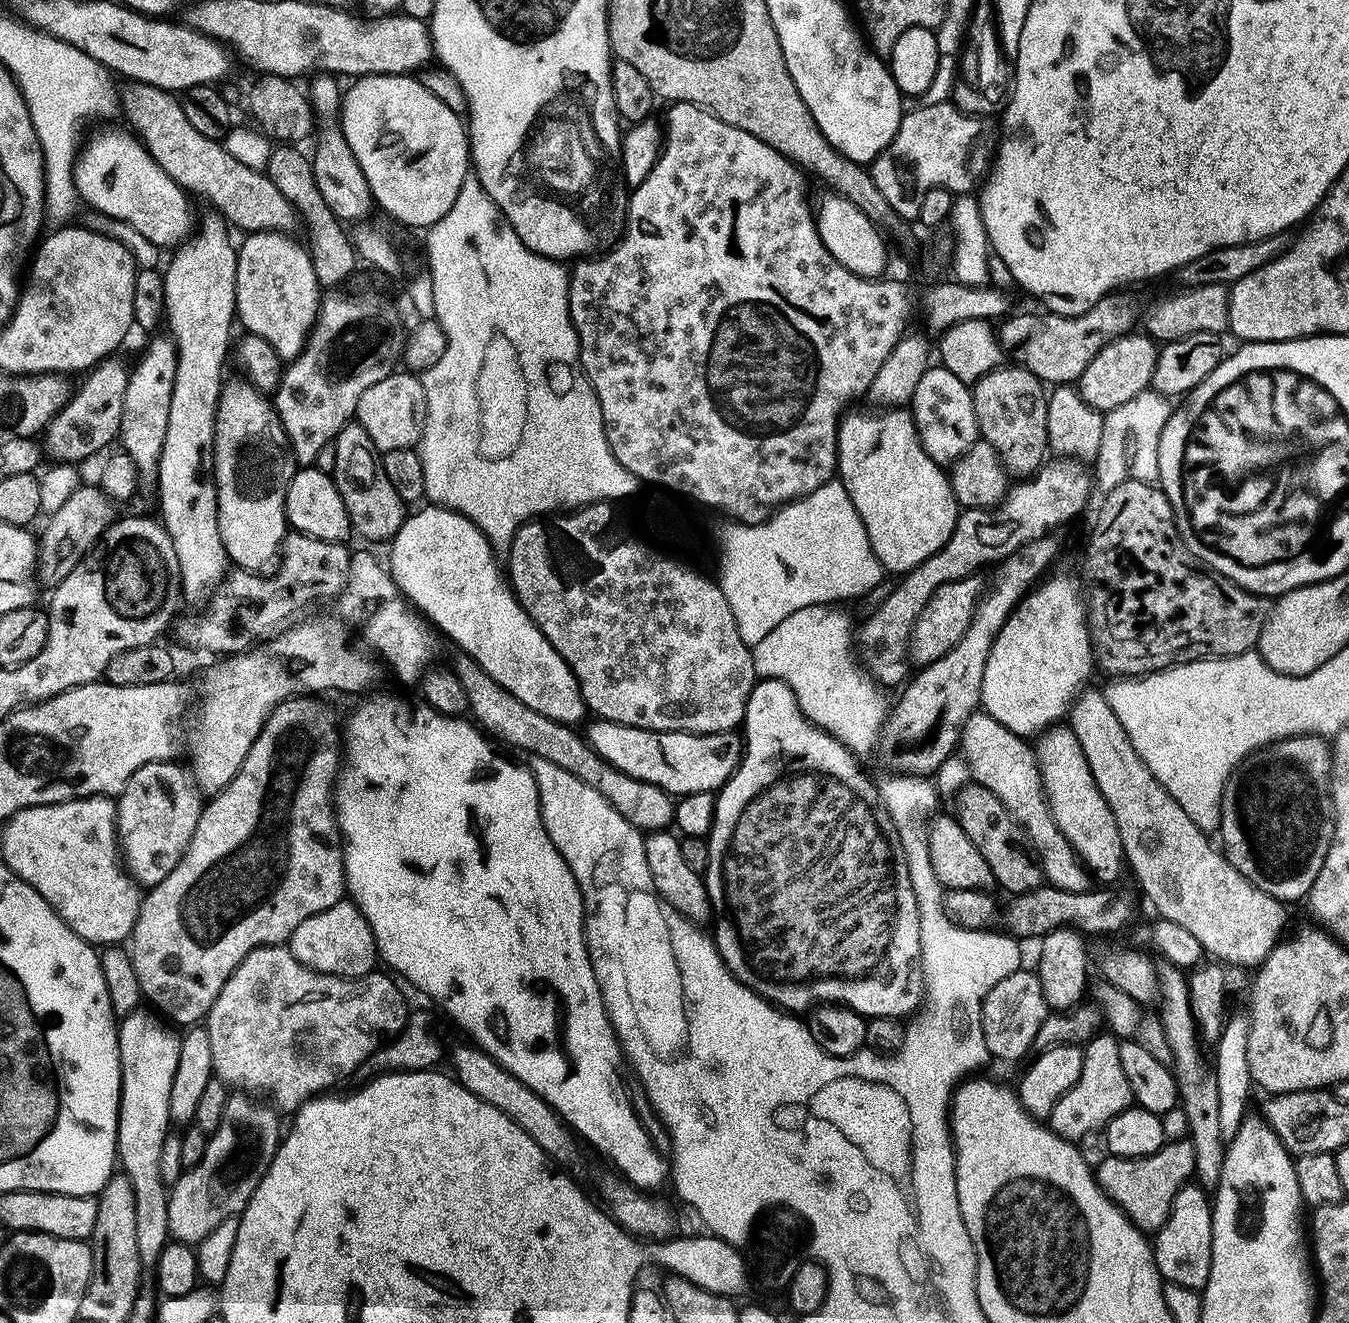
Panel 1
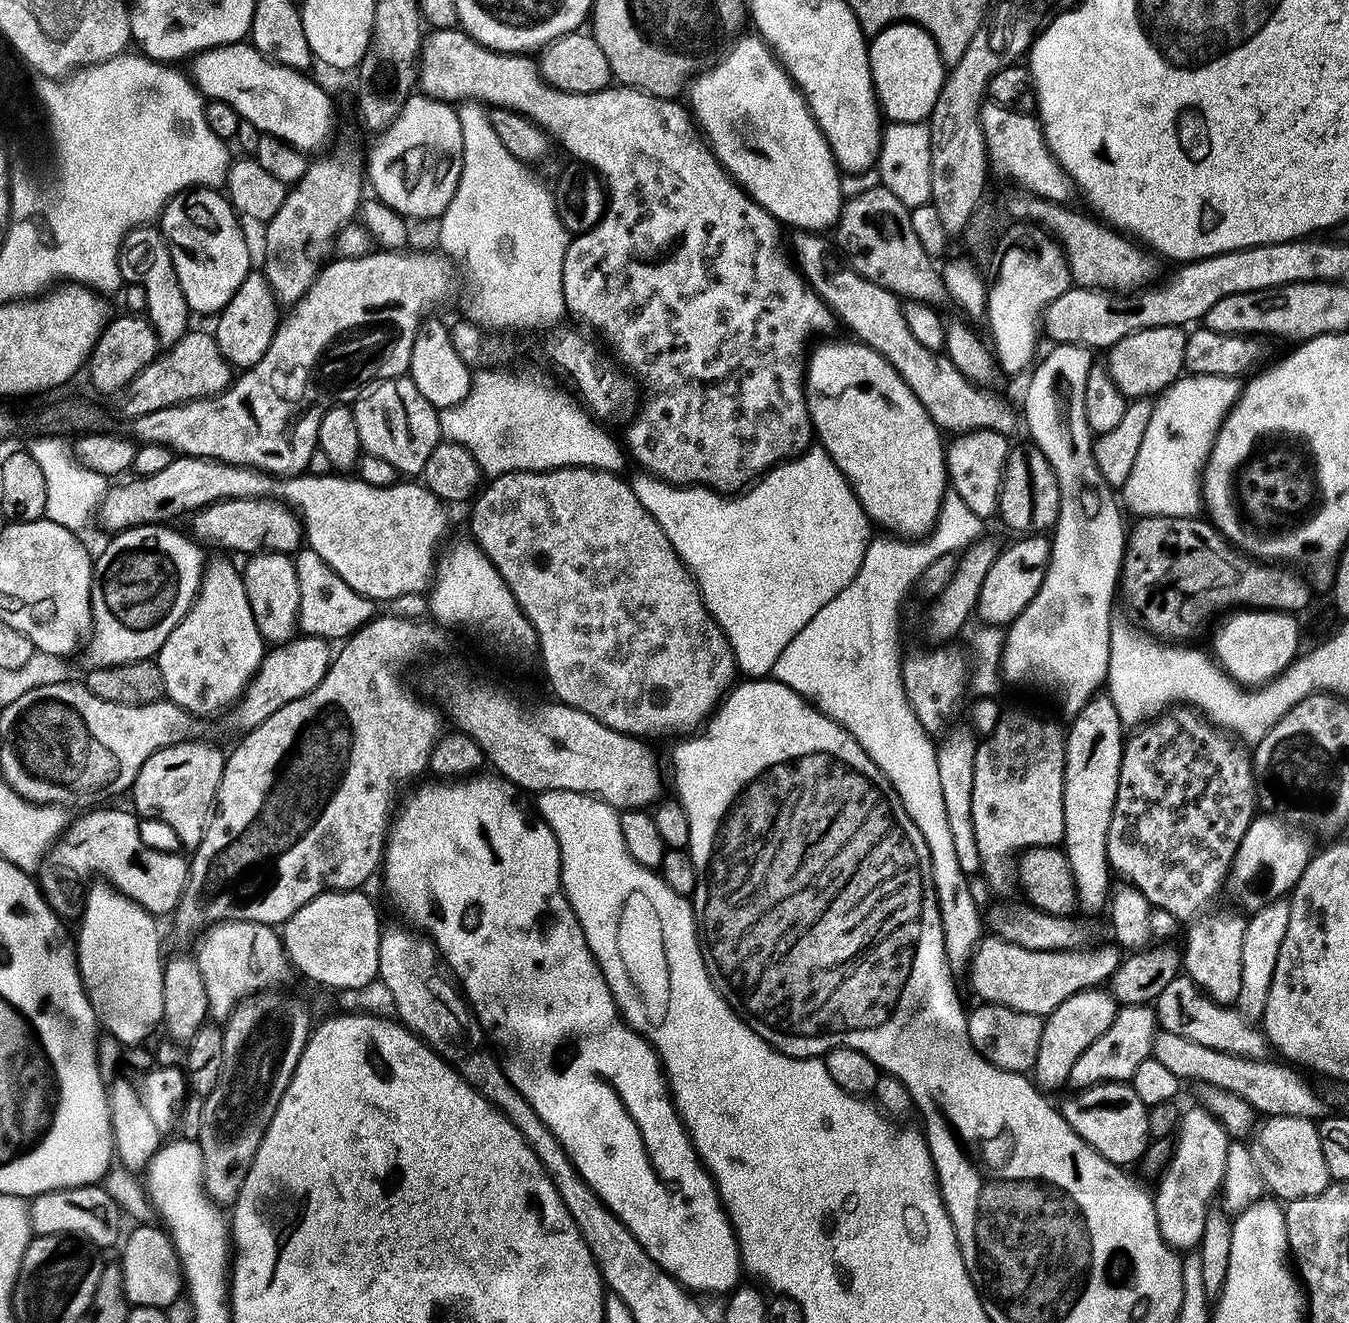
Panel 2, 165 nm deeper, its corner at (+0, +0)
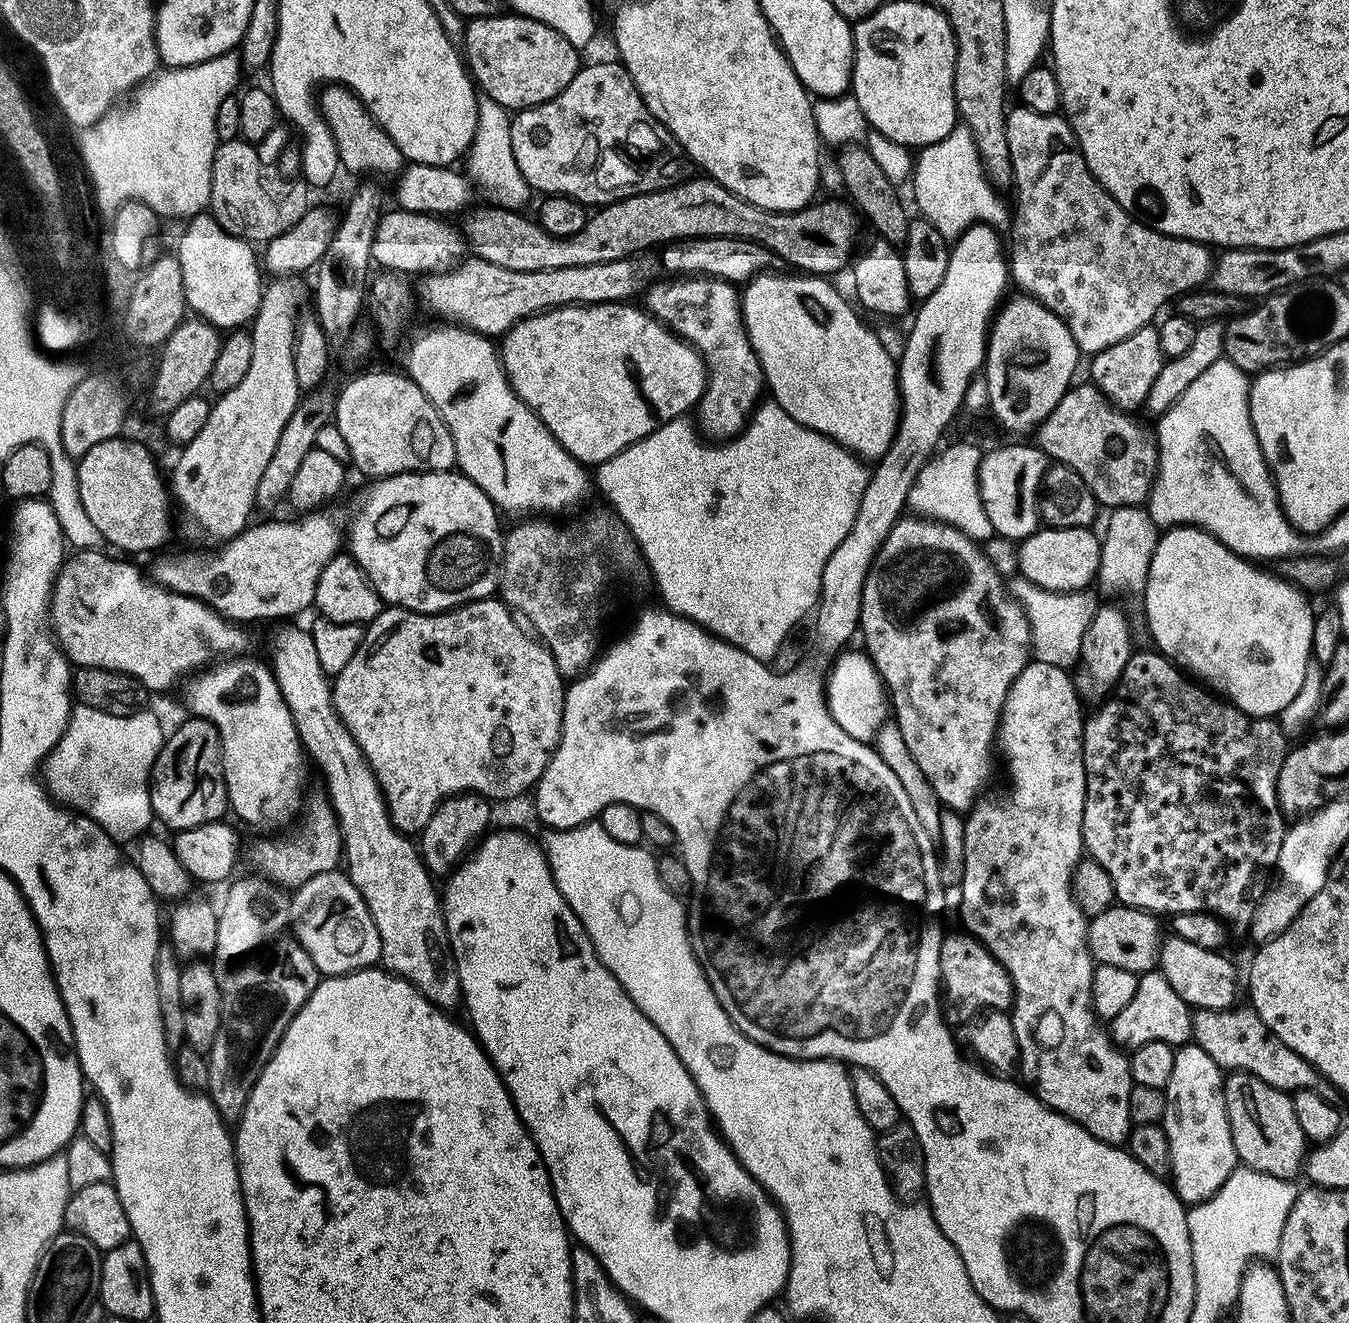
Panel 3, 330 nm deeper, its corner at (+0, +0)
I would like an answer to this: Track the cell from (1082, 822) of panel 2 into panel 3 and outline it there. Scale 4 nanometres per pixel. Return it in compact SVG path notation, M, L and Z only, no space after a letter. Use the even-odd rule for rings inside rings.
M1108 602L1095 609L1092 614L1090 626L1086 626L1086 634L1082 638L1082 650L1080 658L1074 665L1074 679L1076 690L1085 701L1103 701L1111 696L1112 689L1120 680L1122 670L1130 662L1134 651L1132 645L1132 628L1128 625L1128 616L1116 605L1116 602Z

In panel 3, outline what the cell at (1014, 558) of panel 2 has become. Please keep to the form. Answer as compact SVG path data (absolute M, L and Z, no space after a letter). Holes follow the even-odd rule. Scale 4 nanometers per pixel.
M1041 527L1033 536L1019 541L1016 564L1019 575L1051 592L1083 592L1100 571L1099 535L1092 528Z

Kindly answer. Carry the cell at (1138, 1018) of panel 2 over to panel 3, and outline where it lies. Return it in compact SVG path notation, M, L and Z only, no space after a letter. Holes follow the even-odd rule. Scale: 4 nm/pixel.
M1158 970L1143 973L1129 1005L1110 1021L1109 1035L1122 1050L1135 1050L1148 1042L1162 1041L1174 1048L1186 1044L1192 1035L1192 1010Z

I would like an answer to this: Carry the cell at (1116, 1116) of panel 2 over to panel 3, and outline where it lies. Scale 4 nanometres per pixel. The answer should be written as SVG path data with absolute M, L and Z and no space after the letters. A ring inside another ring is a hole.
M1033 659L1018 676L1014 686L1008 691L1004 703L1004 713L1001 716L998 729L998 752L1008 759L1008 784L1012 789L1005 794L1004 800L981 799L972 805L964 820L964 865L962 866L962 882L958 886L960 892L960 920L965 929L977 940L982 941L988 950L998 958L998 962L1012 979L1012 1007L1010 1015L1014 1022L1014 1038L1018 1038L1020 1063L1018 1072L1021 1072L1023 1083L1028 1091L1033 1092L1047 1108L1053 1108L1063 1116L1069 1116L1076 1124L1081 1124L1094 1138L1107 1144L1123 1145L1128 1139L1128 1133L1134 1125L1130 1118L1130 1090L1133 1081L1129 1057L1117 1047L1109 1035L1096 1011L1092 1008L1092 983L1096 973L1096 961L1088 949L1088 921L1083 910L1072 893L1072 875L1080 865L1085 855L1084 835L1082 834L1082 810L1086 802L1086 770L1084 769L1084 722L1086 712L1080 709L1082 697L1076 690L1075 679L1069 669L1050 666L1046 662Z

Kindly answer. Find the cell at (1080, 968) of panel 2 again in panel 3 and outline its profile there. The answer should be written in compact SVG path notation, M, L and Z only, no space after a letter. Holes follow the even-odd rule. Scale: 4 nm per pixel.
M959 930L953 934L945 935L940 944L940 978L943 991L952 1000L969 1000L972 1004L981 1004L984 1010L1008 1010L1012 1007L1012 979L1006 974L1006 970L994 958L994 954L986 948L982 941L967 931Z

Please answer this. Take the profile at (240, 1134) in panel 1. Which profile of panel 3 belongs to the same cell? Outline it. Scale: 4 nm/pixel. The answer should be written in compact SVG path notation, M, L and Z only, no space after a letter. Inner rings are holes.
M255 875L244 876L241 880L233 879L227 885L229 888L224 896L224 905L219 905L216 917L218 942L214 967L216 978L220 981L220 1025L218 1038L214 1038L214 1046L206 1053L210 1070L206 1092L212 1105L228 1122L239 1120L250 1090L260 1077L260 1071L266 1066L272 1051L278 1046L286 1026L294 1014L302 1010L322 979L322 973L316 969L314 962L310 962L310 954L306 954L303 946L296 941L292 930L292 901L289 893L273 880Z

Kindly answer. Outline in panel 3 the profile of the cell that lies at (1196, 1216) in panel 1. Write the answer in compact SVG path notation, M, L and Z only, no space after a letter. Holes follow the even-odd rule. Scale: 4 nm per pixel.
M1194 1042L1181 1045L1174 1054L1174 1066L1165 1087L1166 1114L1161 1127L1170 1146L1170 1178L1176 1195L1191 1206L1209 1200L1239 1165L1227 1120L1224 1072Z

